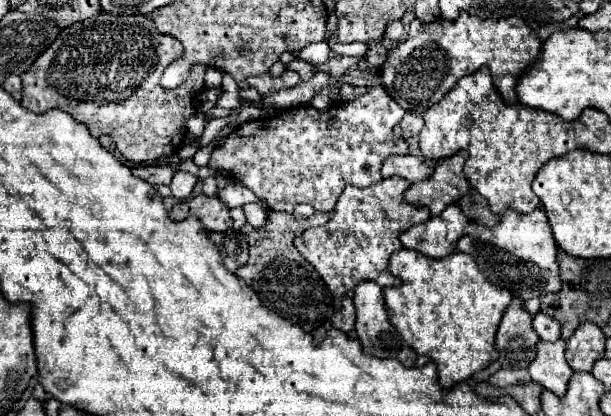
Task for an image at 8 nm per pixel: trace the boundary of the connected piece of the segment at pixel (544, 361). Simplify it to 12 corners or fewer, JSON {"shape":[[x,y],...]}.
{"shape":[[564,340],[536,344],[528,366],[532,380],[566,394],[574,372]]}

